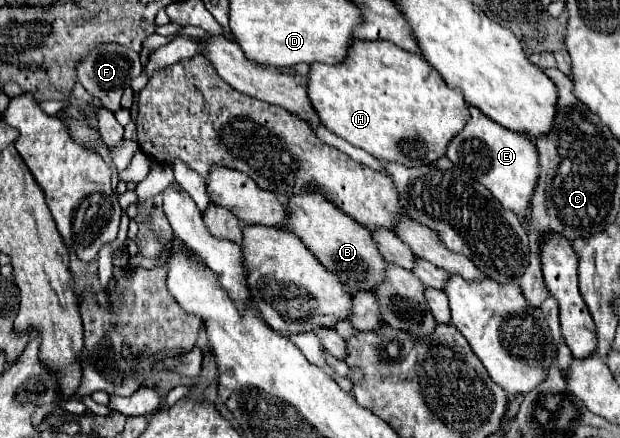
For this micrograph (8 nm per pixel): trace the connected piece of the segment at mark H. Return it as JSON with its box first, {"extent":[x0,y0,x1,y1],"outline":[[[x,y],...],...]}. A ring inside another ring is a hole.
{"extent":[308,41,468,167],"outline":[[[354,41],[344,63],[314,63],[308,75],[308,97],[326,129],[354,147],[368,151],[382,161],[398,161],[406,167],[422,167],[446,153],[448,143],[468,121],[468,103],[460,91],[450,89],[442,75],[422,57],[408,53],[388,41]]]}

